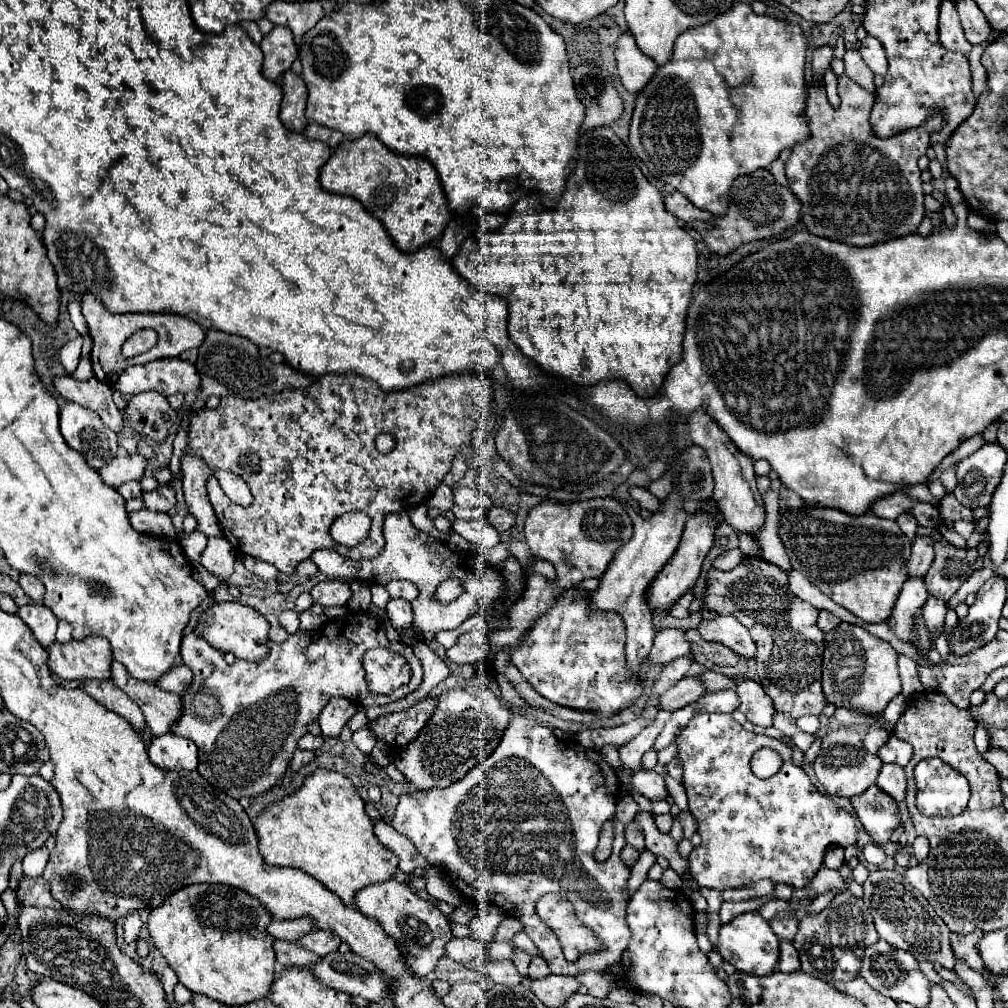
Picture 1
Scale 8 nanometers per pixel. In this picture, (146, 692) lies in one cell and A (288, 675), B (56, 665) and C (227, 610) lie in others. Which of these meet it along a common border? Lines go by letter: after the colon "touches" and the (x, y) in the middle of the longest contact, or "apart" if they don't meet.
A: touches (180, 714)
B: touches (110, 668)
C: apart

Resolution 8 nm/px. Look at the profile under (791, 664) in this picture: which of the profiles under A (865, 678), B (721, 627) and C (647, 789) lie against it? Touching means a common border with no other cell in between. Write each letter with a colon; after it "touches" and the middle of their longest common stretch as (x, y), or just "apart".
A: touches (821, 670)
B: touches (742, 625)
C: apart

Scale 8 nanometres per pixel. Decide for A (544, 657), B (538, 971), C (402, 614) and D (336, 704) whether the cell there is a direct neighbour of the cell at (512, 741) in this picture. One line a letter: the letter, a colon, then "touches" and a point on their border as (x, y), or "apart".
A: apart
B: touches (546, 962)
C: apart
D: apart

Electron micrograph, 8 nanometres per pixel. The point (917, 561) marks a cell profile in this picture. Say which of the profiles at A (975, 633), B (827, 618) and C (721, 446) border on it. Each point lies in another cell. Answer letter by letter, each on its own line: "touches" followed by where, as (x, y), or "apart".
A: apart
B: apart
C: apart

